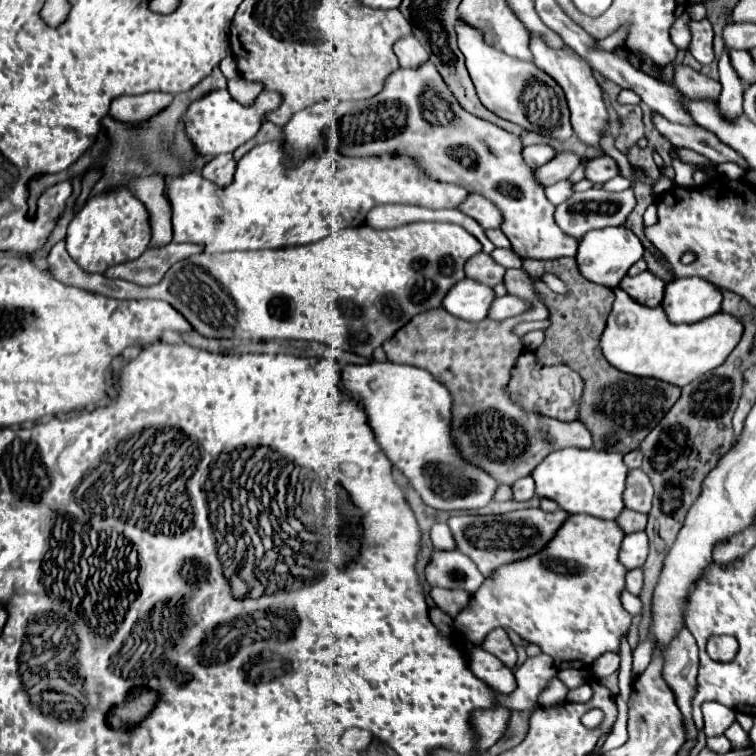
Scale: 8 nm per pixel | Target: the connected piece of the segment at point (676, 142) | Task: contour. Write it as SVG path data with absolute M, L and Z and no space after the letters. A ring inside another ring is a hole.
M657 112L653 114L653 124L661 132L661 136L665 136L673 146L691 148L691 150L707 156L715 164L739 160L747 168L747 162L737 152L731 152L731 148L719 144L719 140L715 140L715 136L711 136L711 132L707 132L705 128L699 128L699 126L693 126L693 124L691 126L677 124L677 122L671 122L671 120L663 118Z

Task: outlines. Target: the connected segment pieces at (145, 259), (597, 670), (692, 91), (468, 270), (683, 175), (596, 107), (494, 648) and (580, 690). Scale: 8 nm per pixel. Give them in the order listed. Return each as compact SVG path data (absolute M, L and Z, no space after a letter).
M167 244L161 248L149 248L147 252L143 252L143 256L129 260L129 262L121 262L115 264L111 268L107 268L103 272L103 276L107 278L121 278L133 284L155 284L153 280L163 278L165 272L179 260L191 256L191 254L199 254L203 250L201 244Z
M607 652L607 654L599 656L599 660L595 660L595 664L591 664L593 678L601 680L601 678L611 676L613 672L619 670L619 662L621 662L621 658L617 654L613 654L613 652Z
M675 64L673 84L687 96L715 96L717 98L721 92L717 80L707 78L685 64Z
M479 252L479 254L475 254L471 260L467 260L467 264L465 264L465 274L467 274L469 278L473 278L473 280L479 280L481 284L495 286L495 284L503 282L505 268L499 266L489 254Z
M671 152L671 158L673 158L675 172L677 172L675 184L679 184L679 186L695 186L695 182L693 182L693 172L695 172L695 170L701 170L701 168L695 168L695 166L691 166L691 164L683 164L683 162L675 156L675 152Z
M531 32L531 54L533 54L533 62L537 68L543 68L543 72L547 72L565 92L567 102L569 102L569 110L571 110L571 124L575 134L589 146L599 148L599 138L607 126L607 110L601 98L601 88L597 84L597 80L593 78L593 70L589 68L589 64L577 56L571 48L549 48L543 38L535 32Z
M495 628L487 634L487 638L479 644L483 650L491 652L493 656L497 656L509 670L515 668L517 664L517 652L515 652L515 646L513 642L509 640L507 632L503 628Z
M585 683L575 689L569 690L567 694L567 701L570 702L587 702L593 696L593 690L588 683Z

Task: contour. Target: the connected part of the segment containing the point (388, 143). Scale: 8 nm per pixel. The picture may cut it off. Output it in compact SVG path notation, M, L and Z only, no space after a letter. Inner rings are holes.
M431 60L423 62L417 68L397 68L391 76L387 76L385 86L379 94L375 94L369 100L359 102L337 102L337 100L323 100L307 110L297 112L287 124L283 132L285 150L293 156L301 156L303 152L319 152L327 148L327 142L331 136L339 138L339 150L347 156L381 156L381 154L409 154L413 156L431 178L459 184L467 188L469 192L479 192L487 198L491 198L503 212L503 226L501 230L511 242L513 252L519 258L533 258L533 260L557 260L563 256L575 258L579 240L573 236L567 236L553 218L555 206L545 196L545 186L535 180L535 170L529 168L523 160L523 144L521 138L495 126L493 122L487 122L457 102L455 96L451 96L451 90L443 82L441 74L437 72L435 64Z

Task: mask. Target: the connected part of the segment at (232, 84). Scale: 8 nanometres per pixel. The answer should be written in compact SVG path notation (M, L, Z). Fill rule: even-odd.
M235 76L233 80L229 80L229 94L237 100L237 102L243 102L245 106L253 102L255 96L259 96L263 90L263 84L255 84L255 82L249 82L241 76Z

